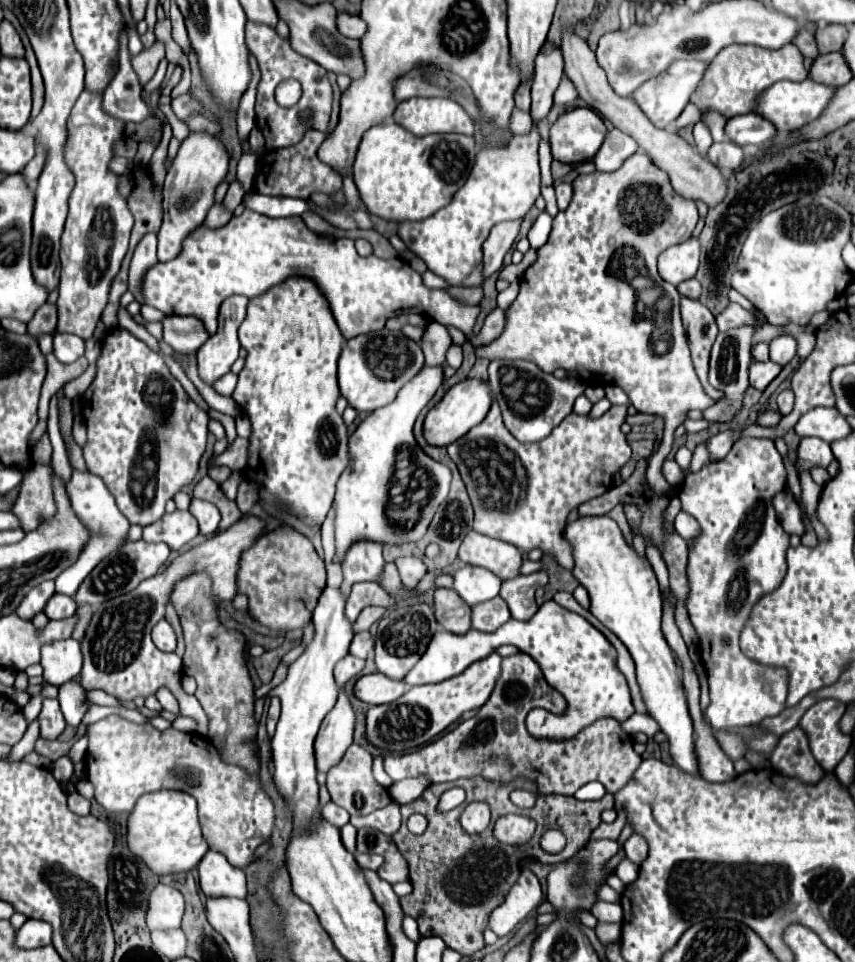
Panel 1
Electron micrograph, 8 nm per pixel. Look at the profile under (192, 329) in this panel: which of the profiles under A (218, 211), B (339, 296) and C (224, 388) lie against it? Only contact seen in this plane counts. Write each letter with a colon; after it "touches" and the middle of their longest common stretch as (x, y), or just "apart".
A: apart
B: touches (195, 316)
C: apart

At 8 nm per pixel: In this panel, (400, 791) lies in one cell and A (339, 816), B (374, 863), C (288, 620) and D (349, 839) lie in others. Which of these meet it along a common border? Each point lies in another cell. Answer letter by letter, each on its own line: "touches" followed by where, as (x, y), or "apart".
A: apart
B: apart
C: apart
D: apart

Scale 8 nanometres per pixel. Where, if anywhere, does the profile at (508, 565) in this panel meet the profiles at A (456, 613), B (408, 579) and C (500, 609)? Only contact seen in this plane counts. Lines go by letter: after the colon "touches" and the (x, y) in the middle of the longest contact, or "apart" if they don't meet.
A: apart
B: apart
C: apart

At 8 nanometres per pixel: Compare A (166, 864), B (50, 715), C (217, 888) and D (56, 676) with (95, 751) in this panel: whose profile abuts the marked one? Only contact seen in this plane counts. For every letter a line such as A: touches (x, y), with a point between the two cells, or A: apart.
A: touches (185, 792)
B: apart
C: touches (226, 858)
D: apart

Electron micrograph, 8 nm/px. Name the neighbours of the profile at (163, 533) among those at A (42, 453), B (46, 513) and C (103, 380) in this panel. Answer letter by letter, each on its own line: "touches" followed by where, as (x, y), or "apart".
A: apart
B: apart
C: touches (155, 521)

